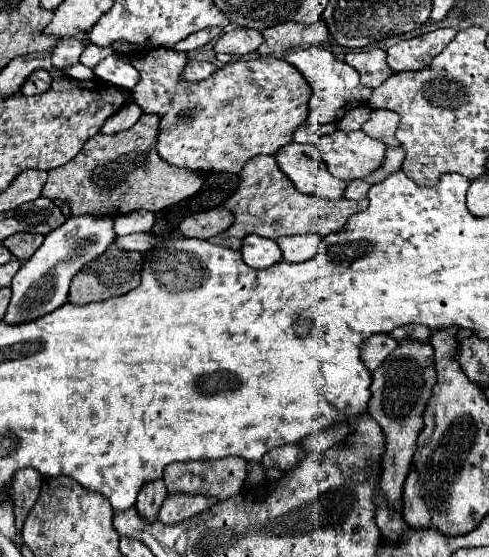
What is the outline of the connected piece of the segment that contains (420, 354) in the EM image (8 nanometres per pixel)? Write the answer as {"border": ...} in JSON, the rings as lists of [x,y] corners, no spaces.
{"border":[[[408,339],[400,341],[398,347],[380,363],[380,367],[372,375],[372,399],[368,403],[368,413],[378,421],[386,437],[382,455],[382,493],[388,497],[388,501],[392,501],[396,509],[402,509],[402,483],[410,471],[412,455],[416,453],[416,441],[424,425],[422,415],[434,385],[434,347],[430,343],[412,343]]]}

